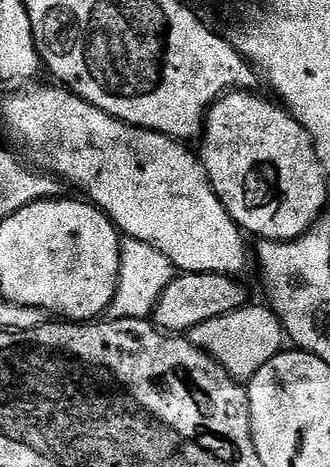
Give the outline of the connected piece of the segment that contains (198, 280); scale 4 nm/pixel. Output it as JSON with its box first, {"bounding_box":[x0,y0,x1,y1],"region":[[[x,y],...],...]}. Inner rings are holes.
{"bounding_box":[154,273,249,335],"region":[[[180,273],[173,276],[171,284],[156,304],[154,324],[157,329],[173,335],[188,335],[194,327],[222,315],[245,308],[249,304],[248,293],[239,285],[235,276],[226,273]]]}

